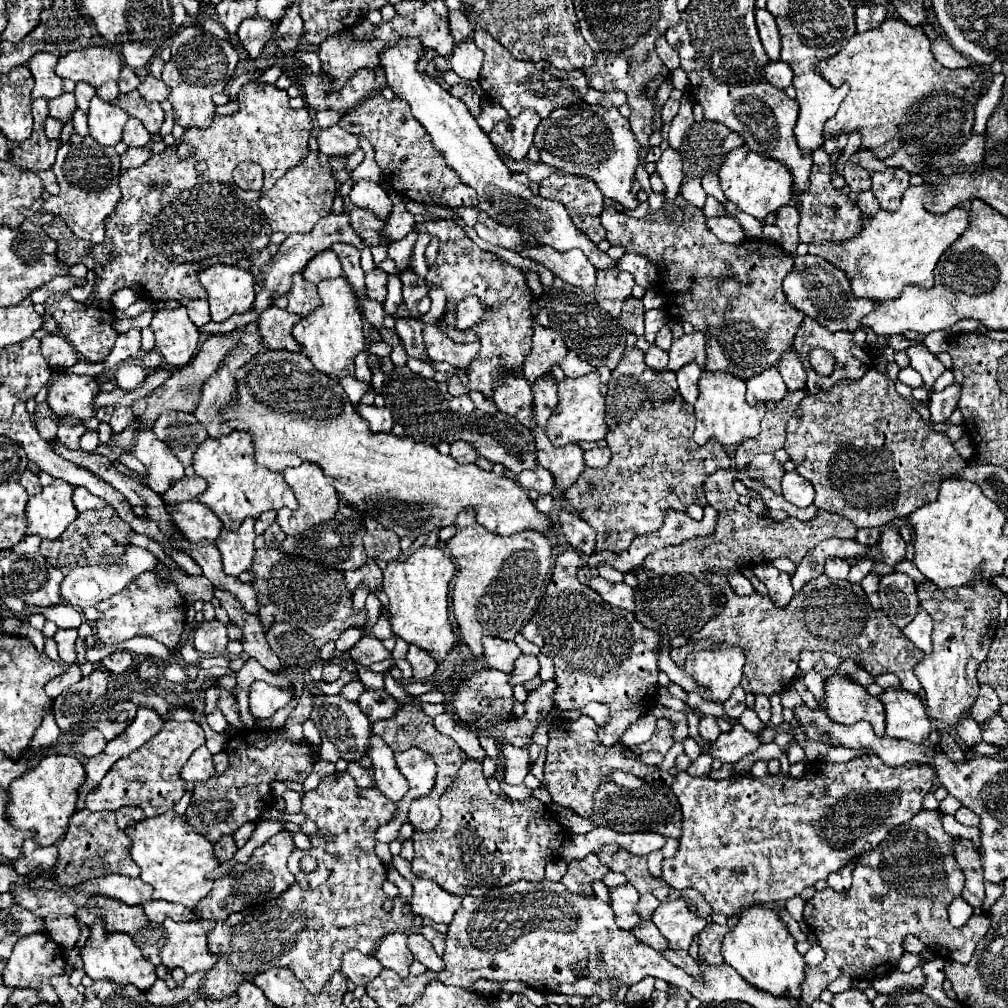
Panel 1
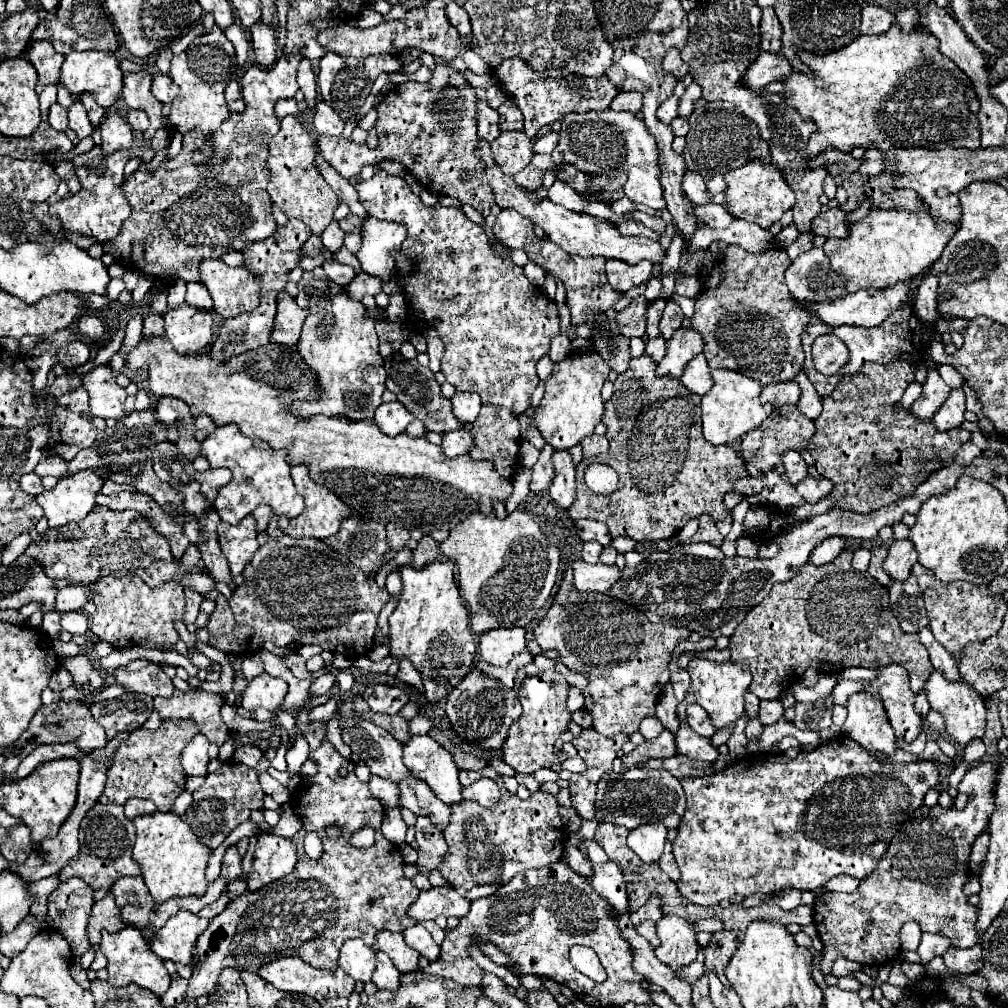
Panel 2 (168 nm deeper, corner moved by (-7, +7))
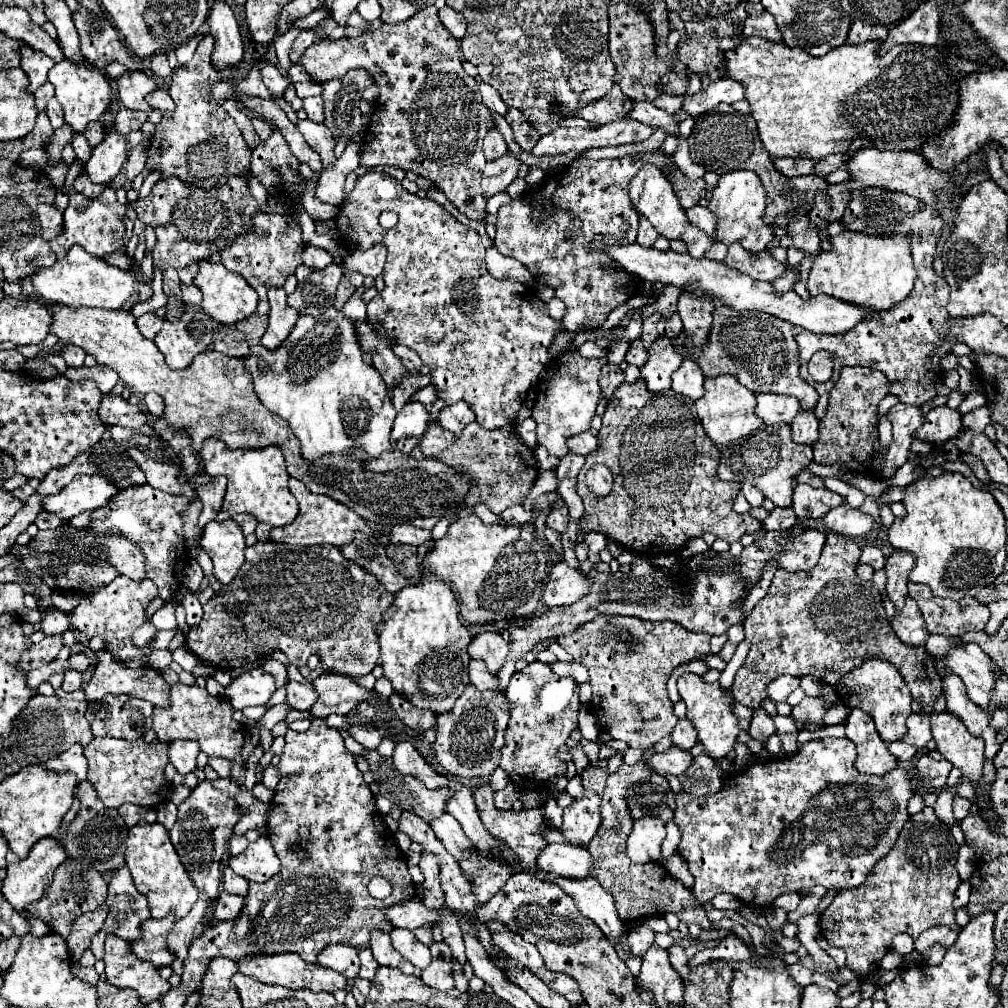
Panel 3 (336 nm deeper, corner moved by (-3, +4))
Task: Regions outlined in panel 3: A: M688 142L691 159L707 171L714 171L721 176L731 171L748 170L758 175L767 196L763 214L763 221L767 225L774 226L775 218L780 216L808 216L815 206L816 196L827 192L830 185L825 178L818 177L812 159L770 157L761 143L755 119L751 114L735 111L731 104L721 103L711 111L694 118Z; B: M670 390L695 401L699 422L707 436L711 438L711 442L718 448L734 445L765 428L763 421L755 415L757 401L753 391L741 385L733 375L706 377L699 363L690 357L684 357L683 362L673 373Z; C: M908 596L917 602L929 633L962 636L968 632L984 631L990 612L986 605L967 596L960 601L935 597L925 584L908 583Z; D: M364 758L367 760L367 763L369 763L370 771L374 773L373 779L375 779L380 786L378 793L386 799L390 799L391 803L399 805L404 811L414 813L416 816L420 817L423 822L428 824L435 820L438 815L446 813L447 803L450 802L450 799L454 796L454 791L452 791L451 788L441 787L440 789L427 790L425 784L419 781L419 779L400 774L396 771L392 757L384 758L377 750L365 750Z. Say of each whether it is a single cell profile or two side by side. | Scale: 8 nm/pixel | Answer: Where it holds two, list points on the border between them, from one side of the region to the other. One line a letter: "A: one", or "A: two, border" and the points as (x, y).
A: two, border (772, 158), (771, 162), (773, 165), (789, 177), (801, 174), (815, 174)
B: two, border (705, 376), (703, 379), (704, 393), (695, 401)
C: one
D: one

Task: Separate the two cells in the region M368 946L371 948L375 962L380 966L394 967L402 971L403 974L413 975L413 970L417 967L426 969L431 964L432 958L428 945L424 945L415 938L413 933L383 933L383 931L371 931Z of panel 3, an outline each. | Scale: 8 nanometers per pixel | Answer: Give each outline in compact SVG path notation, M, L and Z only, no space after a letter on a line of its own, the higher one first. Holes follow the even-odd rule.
M371 931L370 941L368 946L371 948L375 962L380 966L394 967L402 971L403 974L413 975L413 970L416 968L412 963L407 962L391 944L390 934L383 931Z
M390 933L390 939L393 948L412 966L423 970L431 964L429 946L419 942L413 933Z

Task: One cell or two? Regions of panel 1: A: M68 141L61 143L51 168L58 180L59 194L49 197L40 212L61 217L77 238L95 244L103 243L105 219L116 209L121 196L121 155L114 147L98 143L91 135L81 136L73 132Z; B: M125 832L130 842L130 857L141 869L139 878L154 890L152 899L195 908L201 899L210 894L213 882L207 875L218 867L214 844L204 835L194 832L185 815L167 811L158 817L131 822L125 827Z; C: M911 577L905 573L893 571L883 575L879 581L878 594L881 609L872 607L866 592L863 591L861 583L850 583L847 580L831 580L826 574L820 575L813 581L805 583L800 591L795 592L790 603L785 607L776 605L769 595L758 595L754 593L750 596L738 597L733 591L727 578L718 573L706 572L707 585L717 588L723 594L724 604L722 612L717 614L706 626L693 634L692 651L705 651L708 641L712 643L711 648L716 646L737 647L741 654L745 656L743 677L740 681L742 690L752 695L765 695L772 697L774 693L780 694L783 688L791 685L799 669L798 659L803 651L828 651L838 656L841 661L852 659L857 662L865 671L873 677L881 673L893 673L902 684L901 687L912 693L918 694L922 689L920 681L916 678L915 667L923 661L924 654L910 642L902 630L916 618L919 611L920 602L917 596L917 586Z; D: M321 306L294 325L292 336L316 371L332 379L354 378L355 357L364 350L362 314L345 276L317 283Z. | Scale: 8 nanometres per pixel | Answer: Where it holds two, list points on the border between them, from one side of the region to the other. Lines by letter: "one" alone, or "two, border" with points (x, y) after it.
A: one
B: one
C: two, border (881, 607), (887, 618), (901, 630)
D: one

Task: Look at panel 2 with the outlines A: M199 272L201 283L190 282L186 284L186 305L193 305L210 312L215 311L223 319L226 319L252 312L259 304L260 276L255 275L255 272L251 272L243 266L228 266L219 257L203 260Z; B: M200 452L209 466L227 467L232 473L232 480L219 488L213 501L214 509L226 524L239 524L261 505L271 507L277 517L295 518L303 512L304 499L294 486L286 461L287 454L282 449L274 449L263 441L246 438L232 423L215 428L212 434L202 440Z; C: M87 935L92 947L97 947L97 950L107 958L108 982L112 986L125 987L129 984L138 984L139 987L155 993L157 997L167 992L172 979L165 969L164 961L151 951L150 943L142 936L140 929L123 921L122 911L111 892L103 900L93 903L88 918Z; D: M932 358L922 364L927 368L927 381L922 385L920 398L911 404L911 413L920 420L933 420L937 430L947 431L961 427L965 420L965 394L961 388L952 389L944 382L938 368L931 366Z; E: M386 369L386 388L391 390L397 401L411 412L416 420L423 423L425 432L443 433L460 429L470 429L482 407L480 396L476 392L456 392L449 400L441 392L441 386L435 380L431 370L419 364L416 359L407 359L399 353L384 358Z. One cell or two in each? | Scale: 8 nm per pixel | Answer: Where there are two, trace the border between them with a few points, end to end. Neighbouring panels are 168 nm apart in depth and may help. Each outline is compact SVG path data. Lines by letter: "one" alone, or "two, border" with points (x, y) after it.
A: two, border (201, 283), (206, 287), (210, 295), (213, 310)
B: one
C: two, border (129, 923), (114, 932), (104, 930), (99, 935), (97, 946)
D: two, border (952, 389), (934, 412), (932, 419)
E: two, border (450, 400), (452, 413), (461, 422), (466, 422), (469, 425)

